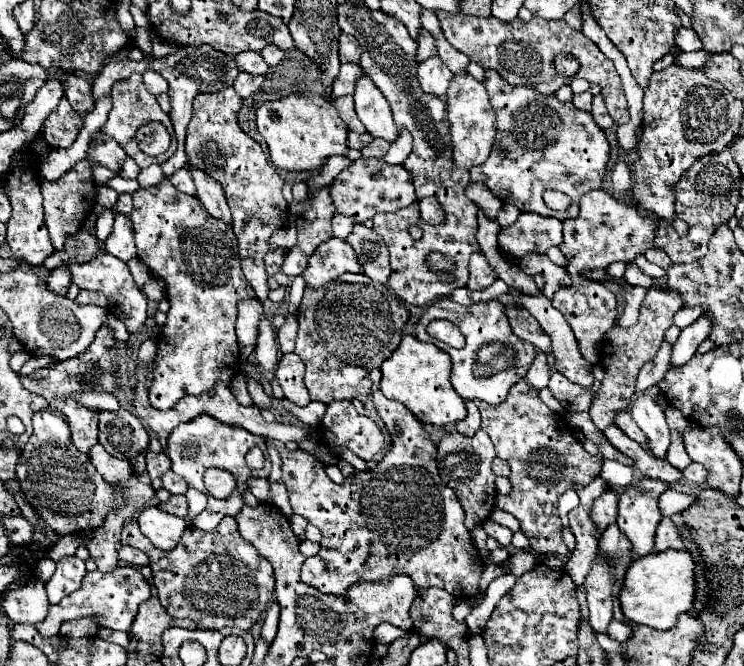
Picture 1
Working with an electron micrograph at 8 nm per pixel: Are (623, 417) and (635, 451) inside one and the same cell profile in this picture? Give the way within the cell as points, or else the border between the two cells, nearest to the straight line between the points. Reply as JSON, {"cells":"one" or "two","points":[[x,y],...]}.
{"cells":"two","points":[[614,424],[625,435],[640,443],[644,448],[647,448]]}

